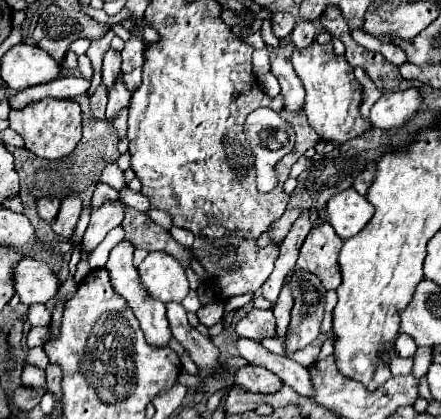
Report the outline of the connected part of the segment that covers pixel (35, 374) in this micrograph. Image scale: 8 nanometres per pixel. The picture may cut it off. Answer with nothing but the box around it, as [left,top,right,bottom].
[21,363,45,387]

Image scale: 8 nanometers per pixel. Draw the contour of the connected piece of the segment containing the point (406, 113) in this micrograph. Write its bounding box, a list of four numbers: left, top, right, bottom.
[369,89,421,129]

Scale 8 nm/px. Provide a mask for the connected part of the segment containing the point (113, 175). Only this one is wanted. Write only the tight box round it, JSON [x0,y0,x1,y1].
[99,163,125,191]

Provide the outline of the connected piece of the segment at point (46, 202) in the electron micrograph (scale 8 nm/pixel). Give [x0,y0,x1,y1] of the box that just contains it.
[39,197,61,223]

